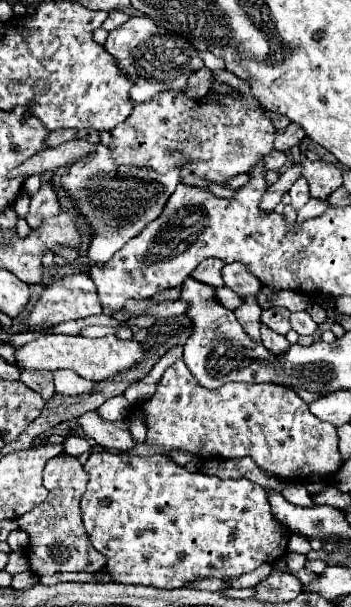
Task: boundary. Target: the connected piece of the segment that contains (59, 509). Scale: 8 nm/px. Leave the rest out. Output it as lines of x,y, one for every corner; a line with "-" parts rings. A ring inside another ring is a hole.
54,457
44,467
44,487
48,489
48,497
44,503
18,517
18,529
28,533
28,561
30,569
36,575
52,575
60,571
86,571
98,573
104,569
106,559
98,553
88,535
84,531
84,523
80,517
80,497
86,491
86,471
78,463
76,457

